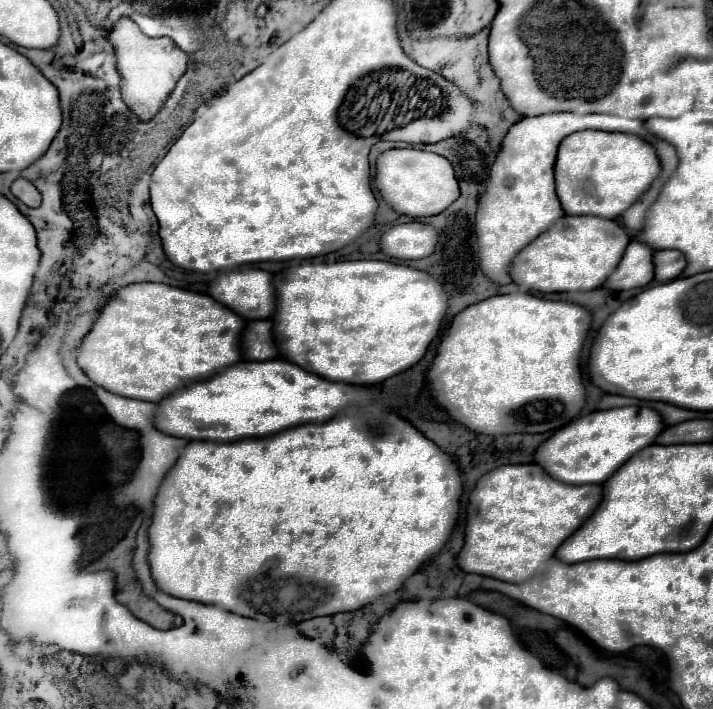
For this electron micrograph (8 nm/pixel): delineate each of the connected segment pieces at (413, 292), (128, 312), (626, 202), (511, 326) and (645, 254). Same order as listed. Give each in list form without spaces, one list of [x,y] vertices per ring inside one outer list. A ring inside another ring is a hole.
[[[340,261],[340,263],[300,263],[300,265],[292,265],[280,273],[276,273],[274,283],[278,283],[278,315],[274,315],[274,337],[276,337],[276,345],[280,349],[282,359],[294,361],[298,363],[302,369],[306,371],[314,371],[316,375],[322,375],[324,379],[332,379],[332,381],[344,381],[344,383],[356,383],[356,385],[378,385],[386,379],[390,379],[392,375],[398,375],[406,369],[410,369],[412,365],[416,365],[418,361],[424,359],[424,355],[428,353],[430,343],[438,337],[440,329],[442,329],[442,321],[444,315],[448,311],[448,295],[442,287],[442,283],[438,279],[434,279],[430,273],[426,271],[418,271],[400,263],[392,263],[392,261]]]
[[[136,283],[120,289],[100,311],[92,331],[78,347],[78,365],[94,383],[106,387],[108,391],[160,403],[174,391],[196,381],[208,381],[216,371],[244,361],[240,349],[244,329],[246,319],[214,301],[210,295],[164,283]]]
[[[578,131],[568,135],[558,149],[554,165],[556,193],[566,215],[598,215],[616,219],[630,209],[660,177],[662,163],[656,149],[632,133]]]
[[[532,293],[490,297],[458,313],[440,341],[438,355],[428,369],[430,391],[436,401],[468,429],[486,435],[546,433],[564,427],[586,407],[580,355],[592,327],[592,313],[570,301],[550,301]]]
[[[632,241],[618,265],[618,271],[606,281],[606,289],[626,291],[646,287],[654,281],[654,253],[652,247],[642,241]]]

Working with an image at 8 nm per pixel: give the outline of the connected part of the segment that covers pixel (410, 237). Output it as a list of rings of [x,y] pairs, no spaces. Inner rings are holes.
[[[426,223],[394,225],[380,239],[380,247],[386,255],[396,259],[424,259],[434,253],[438,245],[438,231]]]

